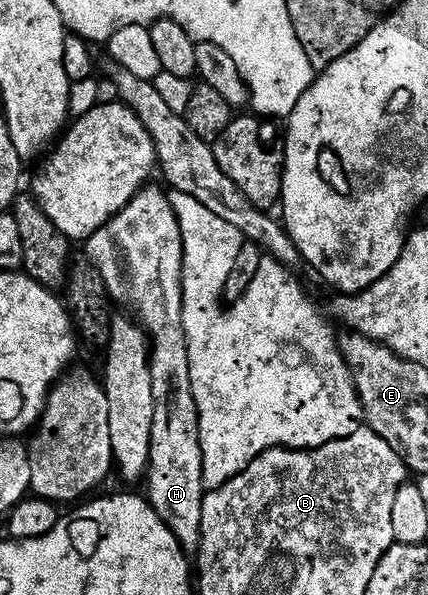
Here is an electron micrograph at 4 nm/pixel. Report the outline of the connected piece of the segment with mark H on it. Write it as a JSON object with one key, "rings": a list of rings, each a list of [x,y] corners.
{"rings":[[[132,199],[130,205],[85,240],[86,258],[101,273],[112,300],[135,310],[134,318],[150,340],[153,427],[146,494],[152,509],[177,537],[184,552],[195,553],[201,541],[205,488],[199,410],[193,399],[189,349],[182,325],[182,235],[169,199],[153,205],[143,207]]]}

